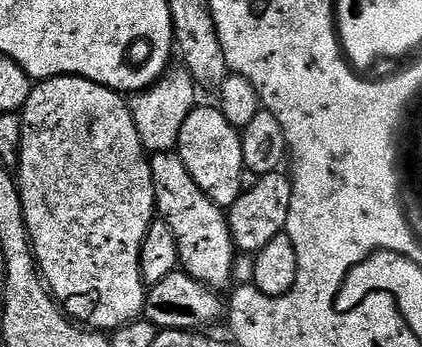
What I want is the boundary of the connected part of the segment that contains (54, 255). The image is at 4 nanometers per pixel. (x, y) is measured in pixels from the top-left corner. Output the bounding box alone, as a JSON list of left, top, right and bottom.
[19,77,157,331]

